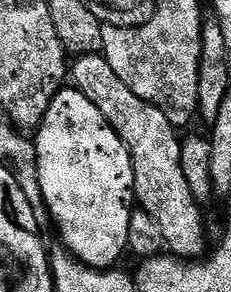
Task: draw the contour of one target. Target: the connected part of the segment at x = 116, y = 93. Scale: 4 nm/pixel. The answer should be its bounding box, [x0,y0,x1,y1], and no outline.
[70,53,205,260]

